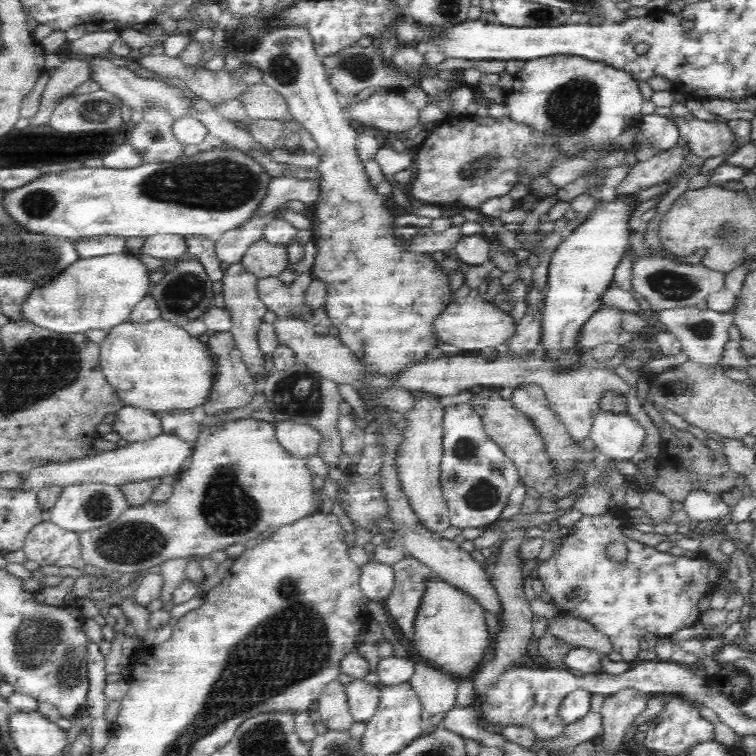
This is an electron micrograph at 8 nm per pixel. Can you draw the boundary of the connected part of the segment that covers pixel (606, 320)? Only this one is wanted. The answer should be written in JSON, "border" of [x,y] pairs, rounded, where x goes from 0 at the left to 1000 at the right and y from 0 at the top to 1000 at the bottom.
{"border":[[[796,402],[796,405],[778,421],[765,443],[763,463],[775,470],[784,460],[800,452],[816,456],[828,455],[837,447],[836,440],[821,435],[823,410]]]}

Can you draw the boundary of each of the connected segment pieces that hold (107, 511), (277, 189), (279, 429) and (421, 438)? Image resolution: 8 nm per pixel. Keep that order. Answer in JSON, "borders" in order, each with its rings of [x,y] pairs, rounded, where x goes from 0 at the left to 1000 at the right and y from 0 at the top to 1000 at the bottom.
{"borders":[[[[111,639],[82,647],[79,659],[73,664],[62,684],[85,701],[110,705],[151,690],[165,675],[169,675],[169,671],[172,671],[171,664],[159,646],[140,640]]],[[[362,234],[360,238],[357,238],[357,243],[354,243],[354,257],[352,257],[352,262],[347,265],[347,270],[339,275],[337,283],[332,287],[336,288],[336,286],[349,286],[349,283],[357,283],[356,280],[360,280],[361,278],[365,278],[370,271],[373,271],[376,267],[381,267],[381,265],[397,265],[397,267],[401,267],[405,272],[413,275],[414,270],[418,267],[418,263],[422,261],[422,243],[415,241],[415,238],[406,238],[406,237],[394,237],[392,234]]],[[[384,556],[364,557],[364,573],[370,589],[386,603],[406,607],[425,595],[427,574],[410,561]]],[[[563,520],[563,524],[550,528],[548,541],[536,549],[537,558],[532,562],[536,579],[525,602],[524,620],[528,622],[533,653],[540,659],[553,688],[569,704],[582,708],[598,692],[582,639],[589,542],[581,528],[571,520]]]]}

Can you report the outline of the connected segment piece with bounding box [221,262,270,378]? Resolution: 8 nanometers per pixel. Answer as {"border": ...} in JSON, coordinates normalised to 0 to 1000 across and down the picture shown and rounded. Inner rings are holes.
{"border":[[[317,347],[315,349],[304,349],[296,357],[295,376],[295,394],[300,411],[306,418],[306,433],[303,440],[308,444],[311,459],[317,464],[321,480],[327,484],[331,495],[336,497],[348,497],[352,500],[356,492],[352,492],[349,485],[349,464],[344,463],[341,456],[341,435],[347,429],[349,414],[352,413],[351,401],[344,397],[340,388],[341,368],[331,362]]]}

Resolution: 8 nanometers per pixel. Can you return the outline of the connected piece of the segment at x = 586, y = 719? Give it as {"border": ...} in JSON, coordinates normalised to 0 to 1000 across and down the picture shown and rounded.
{"border":[[[780,940],[767,952],[749,959],[743,974],[730,976],[730,979],[709,979],[710,992],[716,989],[726,989],[730,995],[754,987],[765,987],[772,981],[790,980],[798,968],[798,955],[795,943],[784,943]]]}

